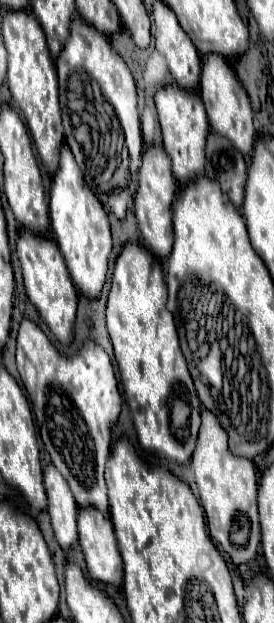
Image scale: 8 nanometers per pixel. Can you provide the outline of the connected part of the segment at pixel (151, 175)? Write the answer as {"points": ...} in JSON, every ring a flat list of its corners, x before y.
{"points":[[146,146,142,154,142,164,138,172,138,192,134,196,134,212,138,220,138,228,142,232,144,246,156,256,166,258,172,252,172,200,176,190,176,180,172,176,172,162,162,146]]}

